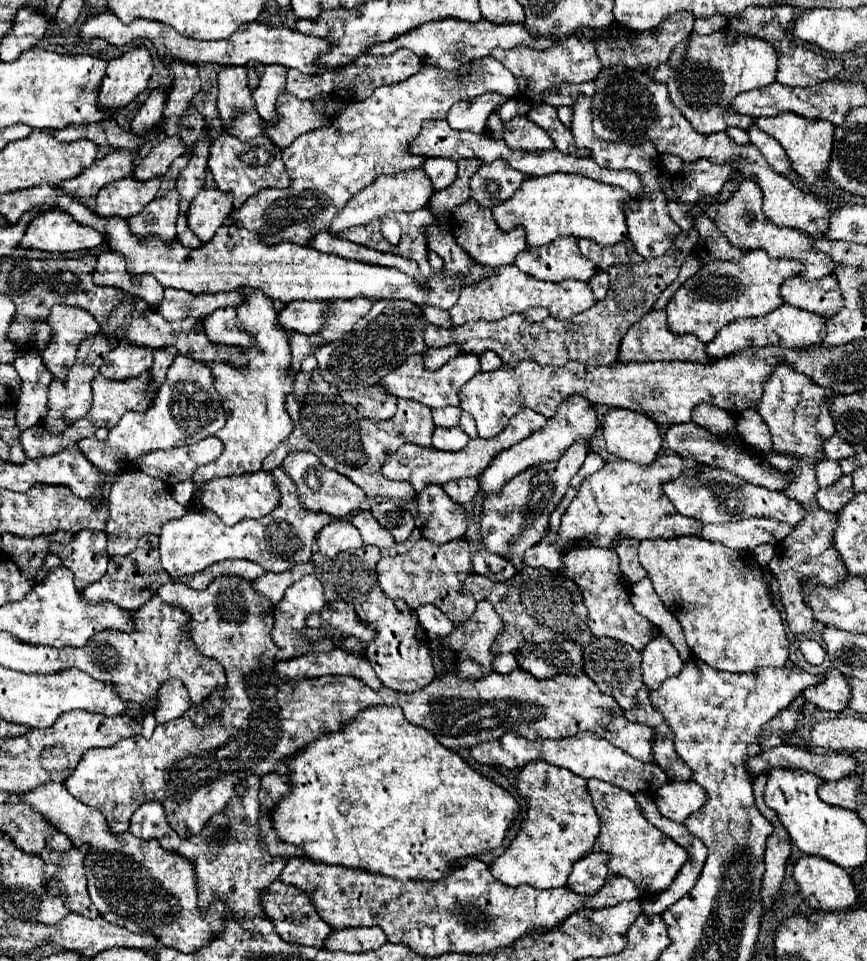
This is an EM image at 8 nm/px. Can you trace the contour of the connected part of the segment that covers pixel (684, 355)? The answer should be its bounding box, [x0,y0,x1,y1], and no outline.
[619,310,713,364]

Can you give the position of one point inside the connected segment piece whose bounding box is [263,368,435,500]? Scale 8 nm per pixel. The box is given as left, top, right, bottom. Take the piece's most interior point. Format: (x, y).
(335, 432)

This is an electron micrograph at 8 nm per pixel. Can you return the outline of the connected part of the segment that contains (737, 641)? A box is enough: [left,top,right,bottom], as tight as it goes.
[639,536,789,672]

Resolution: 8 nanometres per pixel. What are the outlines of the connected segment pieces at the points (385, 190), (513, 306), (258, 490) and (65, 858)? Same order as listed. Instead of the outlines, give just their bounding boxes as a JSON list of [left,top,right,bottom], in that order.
[[331,168,431,234],[449,264,595,328],[203,472,281,526],[39,848,99,918]]

